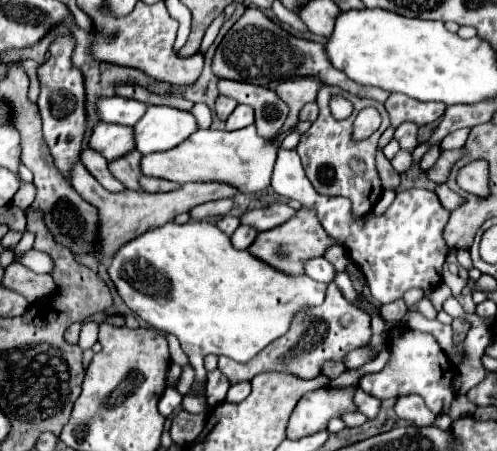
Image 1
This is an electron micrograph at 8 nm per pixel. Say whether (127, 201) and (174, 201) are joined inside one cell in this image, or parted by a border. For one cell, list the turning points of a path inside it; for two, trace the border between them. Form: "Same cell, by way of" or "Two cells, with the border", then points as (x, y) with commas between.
Same cell, by way of (151, 203)

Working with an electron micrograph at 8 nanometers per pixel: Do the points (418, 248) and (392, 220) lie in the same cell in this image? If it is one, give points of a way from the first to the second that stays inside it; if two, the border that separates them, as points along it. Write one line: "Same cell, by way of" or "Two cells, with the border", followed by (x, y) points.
Same cell, by way of (401, 239)

